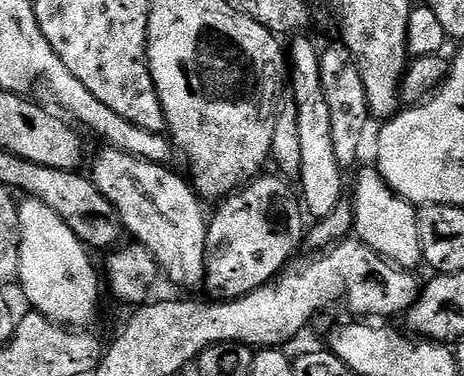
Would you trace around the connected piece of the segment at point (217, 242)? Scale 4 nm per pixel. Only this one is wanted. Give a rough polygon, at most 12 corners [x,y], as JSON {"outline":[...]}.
{"outline":[[261,174],[208,220],[203,287],[237,300],[306,240],[291,179]]}

